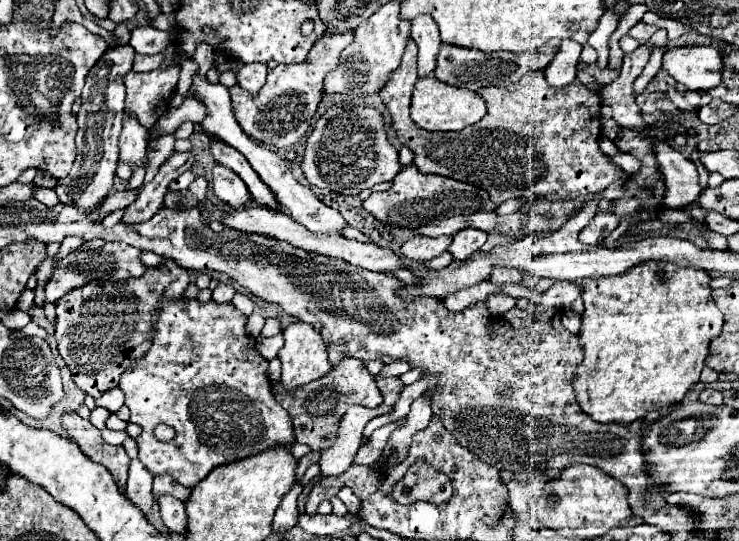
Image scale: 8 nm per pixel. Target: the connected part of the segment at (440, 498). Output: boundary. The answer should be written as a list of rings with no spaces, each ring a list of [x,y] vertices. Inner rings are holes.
[[[418,458],[416,464],[408,468],[404,478],[396,482],[392,498],[398,504],[412,504],[418,500],[442,504],[452,496],[452,492],[454,488],[450,478]]]

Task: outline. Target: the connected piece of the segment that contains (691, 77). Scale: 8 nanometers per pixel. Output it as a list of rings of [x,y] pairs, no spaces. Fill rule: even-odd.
[[[714,46],[668,48],[662,68],[690,90],[706,92],[722,82],[722,52]]]

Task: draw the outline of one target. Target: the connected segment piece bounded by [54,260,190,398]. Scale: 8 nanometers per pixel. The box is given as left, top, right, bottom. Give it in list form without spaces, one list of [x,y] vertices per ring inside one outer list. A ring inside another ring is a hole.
[[[164,260],[160,268],[148,268],[142,278],[130,278],[122,284],[98,284],[90,282],[82,288],[70,290],[58,304],[56,304],[56,342],[58,352],[68,364],[72,378],[76,386],[86,392],[92,398],[98,398],[100,394],[112,390],[118,386],[120,374],[136,362],[136,358],[142,358],[148,352],[148,346],[152,344],[152,326],[156,322],[156,314],[160,312],[160,302],[164,298],[182,298],[186,286],[188,286],[188,270],[180,270],[176,262]]]

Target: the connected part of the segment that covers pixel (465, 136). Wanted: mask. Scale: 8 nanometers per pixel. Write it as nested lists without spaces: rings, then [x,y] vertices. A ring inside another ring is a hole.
[[[408,40],[406,54],[402,58],[400,68],[392,74],[390,82],[382,88],[380,96],[384,106],[392,118],[392,130],[396,132],[396,140],[402,146],[408,146],[414,152],[414,166],[422,174],[440,174],[460,182],[474,184],[490,194],[494,204],[502,204],[504,200],[516,198],[522,202],[534,200],[568,200],[580,196],[592,196],[608,188],[616,182],[624,172],[614,166],[598,148],[600,136],[600,96],[584,86],[580,80],[574,80],[570,86],[554,88],[546,82],[544,70],[528,72],[520,82],[506,88],[484,88],[478,90],[480,96],[488,96],[488,112],[486,116],[460,132],[440,132],[430,134],[410,120],[410,98],[414,84],[418,80],[416,74],[416,44]]]

